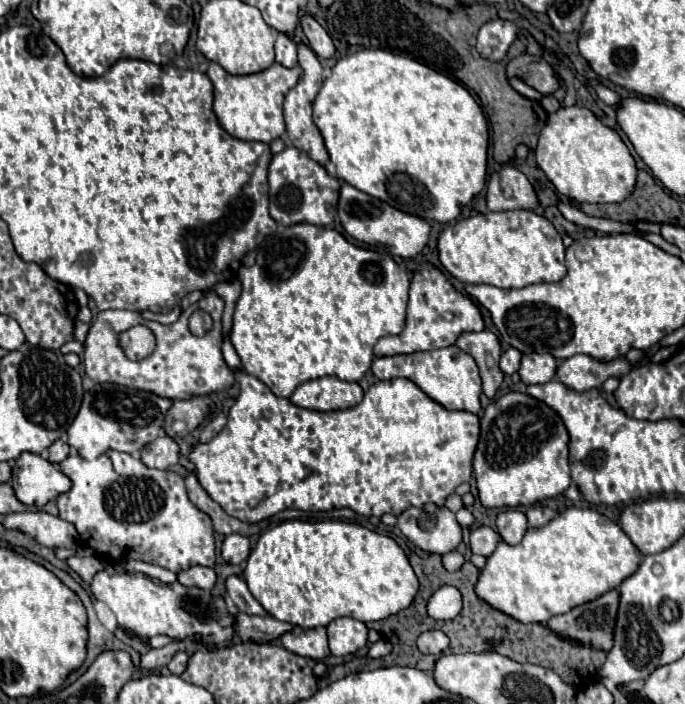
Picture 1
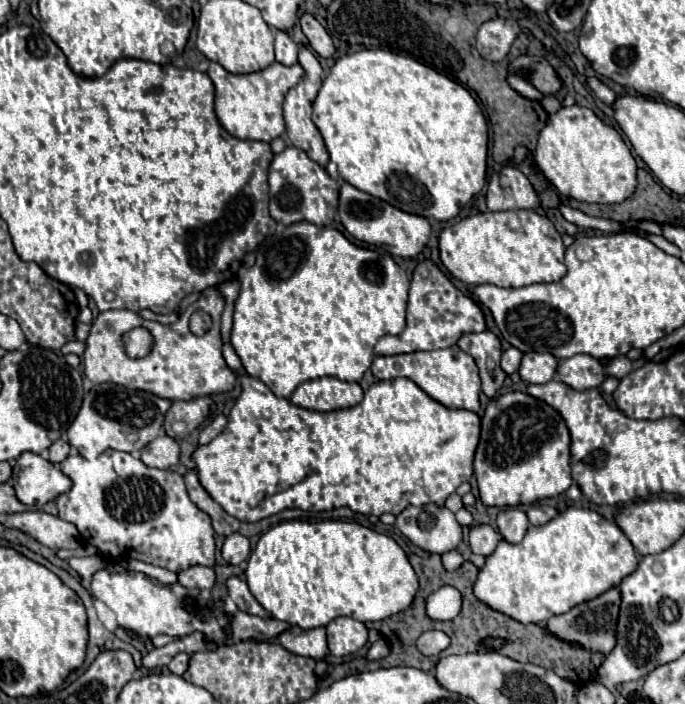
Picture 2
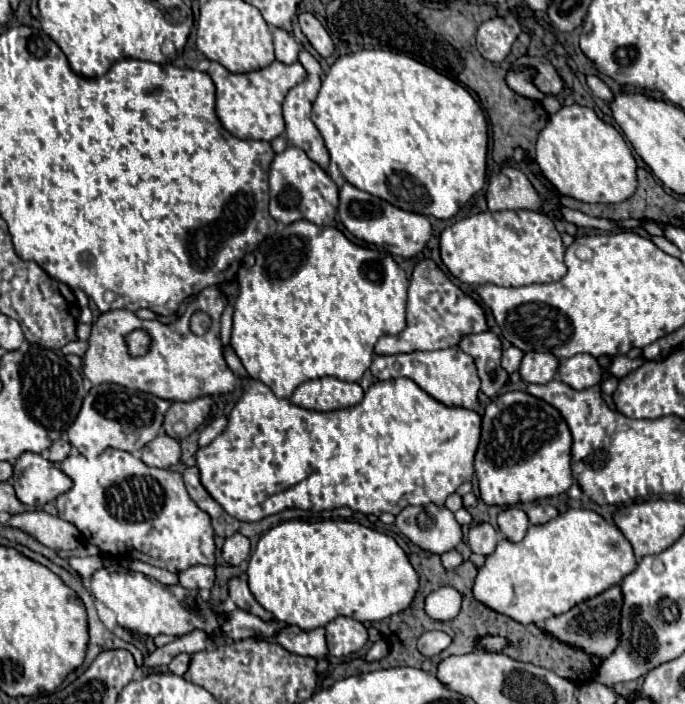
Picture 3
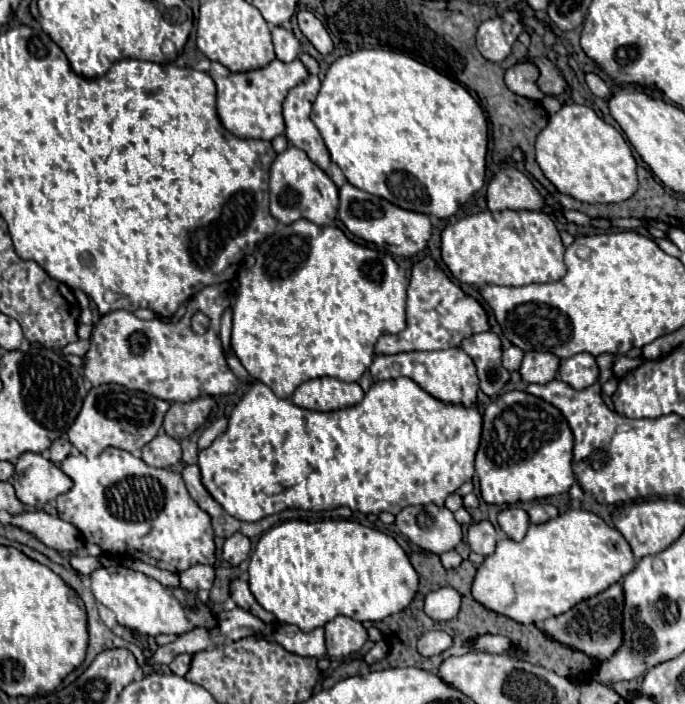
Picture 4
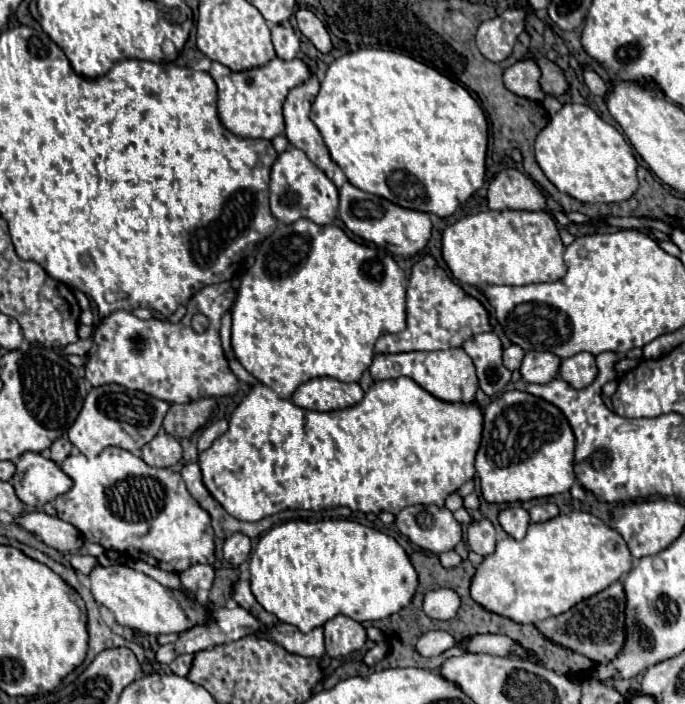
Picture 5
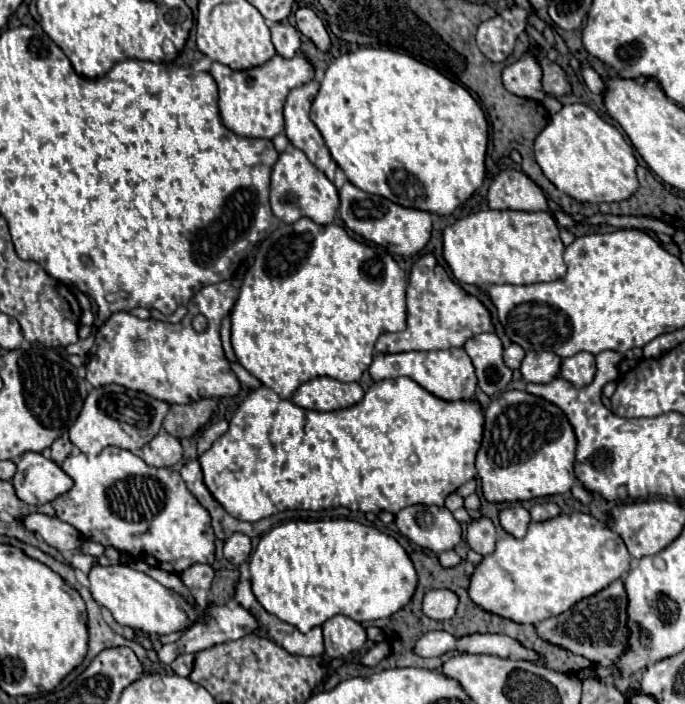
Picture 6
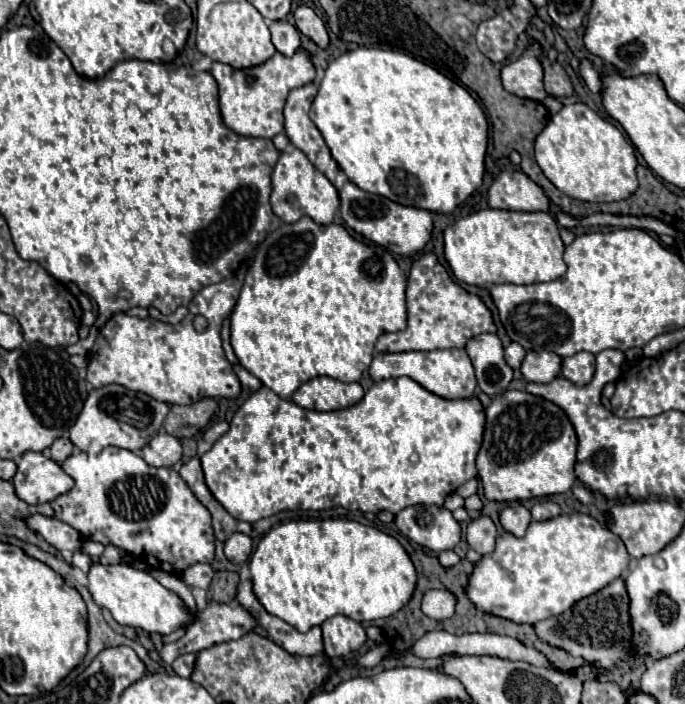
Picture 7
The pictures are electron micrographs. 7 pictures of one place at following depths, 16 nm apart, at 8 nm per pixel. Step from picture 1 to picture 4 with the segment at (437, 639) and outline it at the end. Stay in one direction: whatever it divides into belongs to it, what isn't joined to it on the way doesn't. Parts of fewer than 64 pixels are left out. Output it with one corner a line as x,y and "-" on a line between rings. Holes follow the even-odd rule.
442,630
426,632
418,640
418,652
422,656
438,656
446,648
450,648
450,646
452,646
452,636
446,634
446,632
442,632

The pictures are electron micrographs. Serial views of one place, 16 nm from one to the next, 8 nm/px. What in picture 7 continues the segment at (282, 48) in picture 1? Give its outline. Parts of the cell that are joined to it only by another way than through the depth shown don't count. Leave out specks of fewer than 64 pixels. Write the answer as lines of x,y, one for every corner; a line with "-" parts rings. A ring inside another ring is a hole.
274,20
270,22
272,42
278,52
292,56
300,48
300,32
288,20

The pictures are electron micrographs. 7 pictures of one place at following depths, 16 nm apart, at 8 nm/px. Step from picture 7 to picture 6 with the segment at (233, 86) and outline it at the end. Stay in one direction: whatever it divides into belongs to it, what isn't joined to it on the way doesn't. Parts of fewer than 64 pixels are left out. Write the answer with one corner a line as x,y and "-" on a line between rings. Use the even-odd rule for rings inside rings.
296,52
294,58
282,58
280,54
274,54
274,58
270,58
266,64
248,70
232,70
226,64
214,62
210,74
214,76
220,90
218,106
224,126
238,136
270,140
276,134
284,132
282,108
288,92
296,86
310,82
314,78
314,66
304,52

